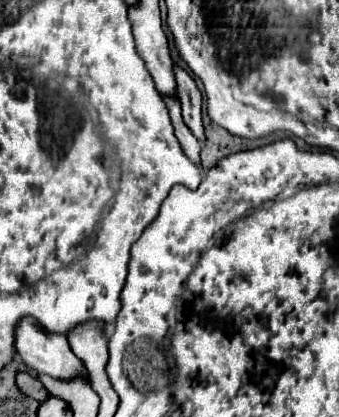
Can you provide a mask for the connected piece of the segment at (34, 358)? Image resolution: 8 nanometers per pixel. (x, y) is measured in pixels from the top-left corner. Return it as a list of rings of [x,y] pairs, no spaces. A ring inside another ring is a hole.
[[[24,318],[22,324],[18,324],[16,330],[16,350],[18,356],[24,360],[24,364],[38,374],[46,374],[52,378],[60,380],[72,380],[72,378],[86,378],[88,380],[88,370],[84,368],[82,360],[76,358],[68,346],[68,338],[62,338],[60,334],[46,334],[38,324],[32,322],[32,318]]]

